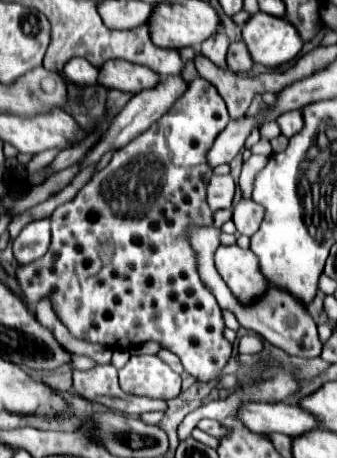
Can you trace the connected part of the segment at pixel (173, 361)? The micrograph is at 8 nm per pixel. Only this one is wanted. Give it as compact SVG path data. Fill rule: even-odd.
M162 349L160 353L158 353L158 357L162 359L162 361L166 361L170 367L172 367L172 371L176 371L176 373L184 373L184 367L182 367L182 363L180 363L180 359L172 353L172 351L166 351L166 349Z

